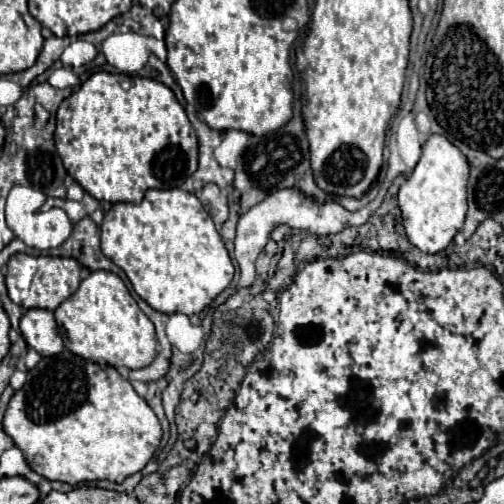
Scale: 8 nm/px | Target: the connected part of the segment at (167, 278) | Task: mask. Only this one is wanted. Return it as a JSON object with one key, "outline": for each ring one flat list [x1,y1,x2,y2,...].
{"outline":[[149,190,141,204,113,204,105,214,101,230,101,250,111,258,129,278,133,290,155,310,163,314,199,314,203,312,233,280,233,262,229,252,215,230,213,220,205,214,201,202,195,194,173,190]]}

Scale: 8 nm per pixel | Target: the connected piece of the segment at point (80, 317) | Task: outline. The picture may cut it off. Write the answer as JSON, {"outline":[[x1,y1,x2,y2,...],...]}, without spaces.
{"outline":[[97,270,97,272,91,272,83,282,81,286,77,288,77,292,73,296,69,296,57,310,55,310,55,320,59,324,59,328,65,330,65,346,89,360,89,362,95,362,99,366,113,366,113,368,131,368,131,370,137,370,137,368,145,368,149,366,149,362,153,362,157,350,157,338,155,338,155,330,153,330,153,322,141,312,141,308,137,306,137,302,133,300,133,296,129,294,127,286,123,284,123,280,113,274,113,272,107,272,107,270]]}

